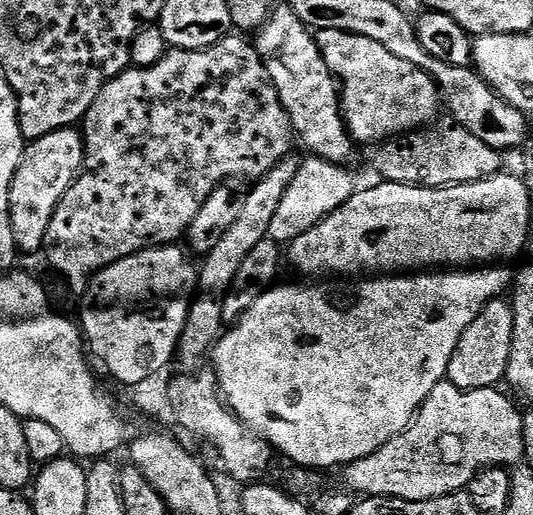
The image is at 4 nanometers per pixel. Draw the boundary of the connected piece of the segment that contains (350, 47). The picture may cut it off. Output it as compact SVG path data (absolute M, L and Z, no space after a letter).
M321 28L314 37L326 65L340 85L340 111L356 143L382 143L402 132L422 127L438 115L439 89L427 72L402 61L385 46L364 35Z

